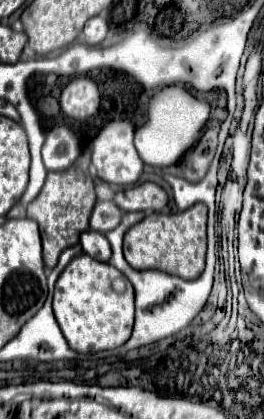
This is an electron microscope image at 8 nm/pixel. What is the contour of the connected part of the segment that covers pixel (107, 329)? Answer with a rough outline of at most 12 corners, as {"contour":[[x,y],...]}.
{"contour":[[77,255],[53,311],[73,351],[121,347],[133,287],[113,265]]}

